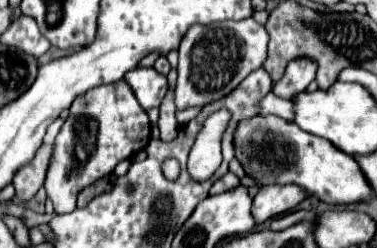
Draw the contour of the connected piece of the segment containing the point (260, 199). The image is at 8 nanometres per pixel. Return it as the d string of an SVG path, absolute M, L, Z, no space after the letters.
M266 185L260 187L252 203L252 215L256 223L264 223L280 213L296 209L296 205L306 199L306 191L296 185Z

